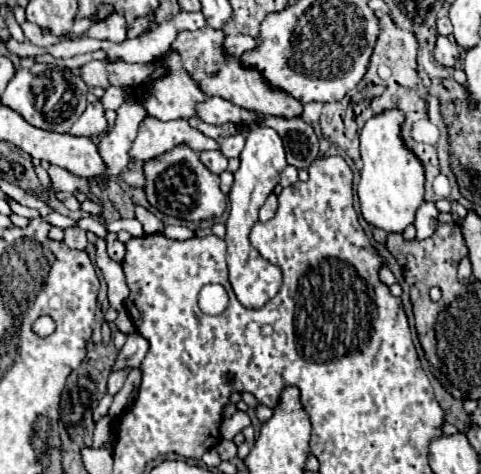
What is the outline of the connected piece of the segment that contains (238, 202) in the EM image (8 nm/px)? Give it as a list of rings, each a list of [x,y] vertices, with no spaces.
[[[257,126],[247,132],[247,144],[241,152],[241,166],[235,172],[235,184],[229,194],[231,212],[229,212],[229,228],[225,234],[227,242],[227,266],[229,266],[229,282],[237,300],[245,308],[261,308],[265,302],[275,298],[281,288],[281,270],[265,260],[249,242],[249,230],[259,220],[257,212],[263,206],[265,198],[279,184],[279,174],[287,166],[285,148],[281,136],[267,126]]]

